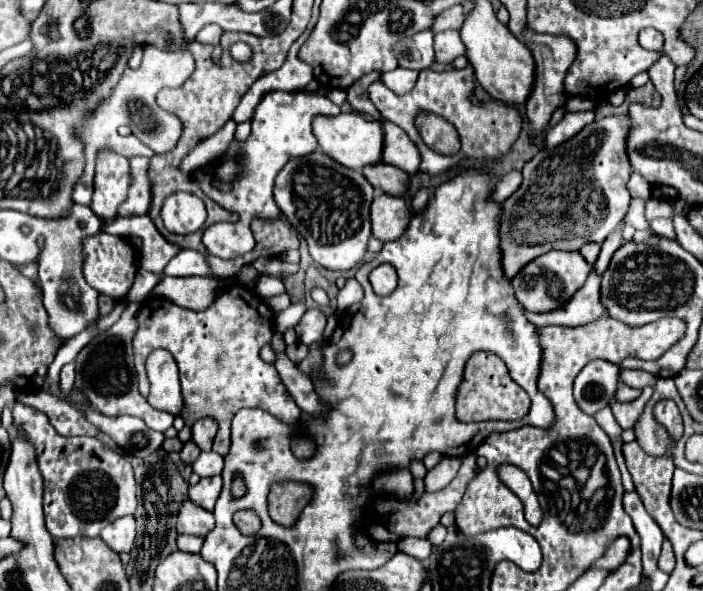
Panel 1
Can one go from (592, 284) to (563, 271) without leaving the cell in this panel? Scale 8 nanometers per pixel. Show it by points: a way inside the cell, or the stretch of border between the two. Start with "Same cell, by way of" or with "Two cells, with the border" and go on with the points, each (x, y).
Two cells, with the border (525, 311), (533, 313), (551, 312), (568, 303), (568, 300), (586, 283), (592, 268)

